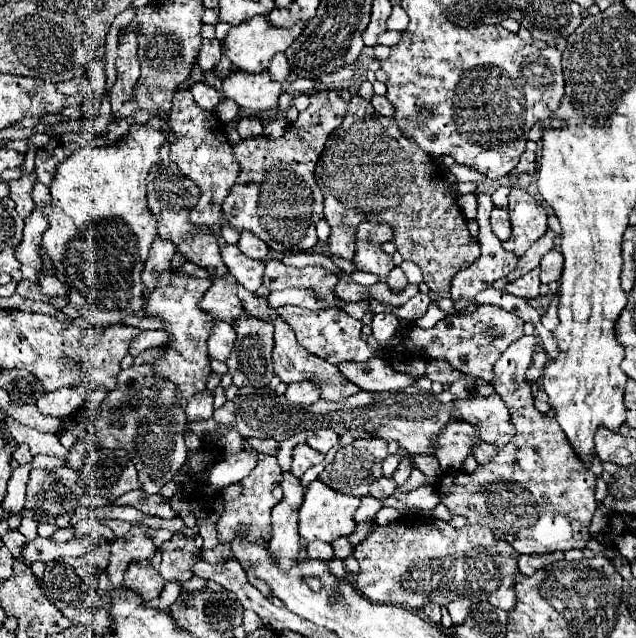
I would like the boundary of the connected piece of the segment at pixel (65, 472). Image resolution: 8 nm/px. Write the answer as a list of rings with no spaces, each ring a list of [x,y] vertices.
[[[56,467],[54,473],[56,473],[56,477],[58,477],[66,487],[70,487],[76,495],[86,495],[86,491],[82,491],[78,471],[74,471],[74,469],[66,469],[66,467]]]

